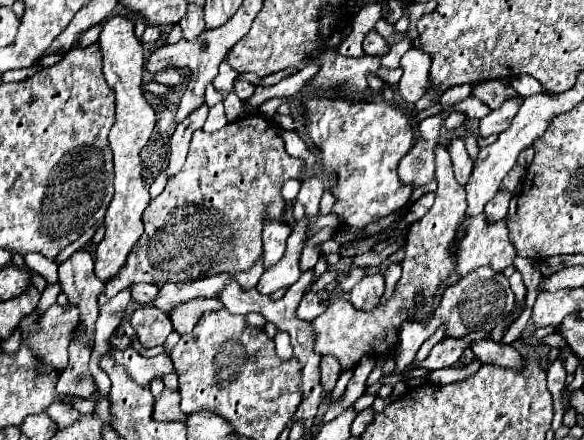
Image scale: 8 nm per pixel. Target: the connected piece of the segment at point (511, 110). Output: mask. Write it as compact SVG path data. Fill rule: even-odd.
M522 95L510 97L502 103L502 107L498 107L498 109L490 111L486 117L482 117L480 119L480 137L498 135L500 131L504 131L512 123L512 119L514 119L514 115L516 115L522 101L524 101Z

